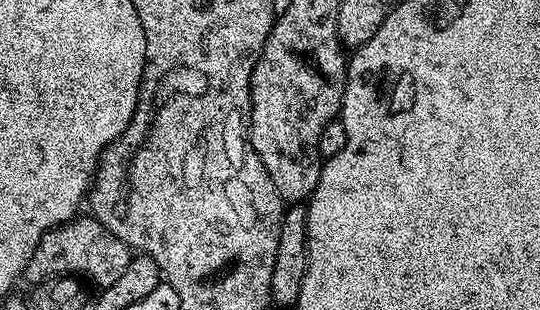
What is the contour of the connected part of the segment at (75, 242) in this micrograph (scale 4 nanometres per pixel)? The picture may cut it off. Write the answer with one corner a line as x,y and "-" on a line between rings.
87,218
71,219
69,223
45,233
24,270
23,278
29,279
29,284
43,283
45,279
55,279
61,275
75,275
85,280
93,279
100,289
114,285
117,277
126,270
126,265
130,265
133,252
121,239
111,235
96,218

